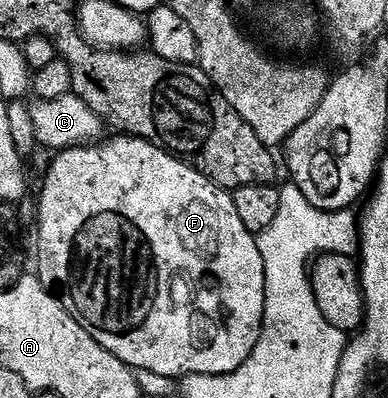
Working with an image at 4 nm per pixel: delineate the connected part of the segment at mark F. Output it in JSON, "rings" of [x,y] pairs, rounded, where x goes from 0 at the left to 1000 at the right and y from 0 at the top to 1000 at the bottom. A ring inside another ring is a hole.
{"rings":[[[302,337],[289,347],[294,352],[263,349],[255,367],[160,372],[139,389],[147,394],[129,407],[126,425],[116,432],[116,455],[106,462],[106,492],[93,495],[95,550],[90,575],[95,573],[98,673],[90,676],[90,691],[95,701],[103,704],[111,721],[152,746],[157,766],[178,781],[183,799],[193,799],[193,809],[204,809],[204,819],[214,819],[214,829],[224,829],[224,839],[235,839],[235,849],[245,849],[245,859],[255,859],[255,869],[265,869],[265,879],[296,889],[338,927],[361,930],[366,937],[371,937],[369,932],[387,935],[394,945],[448,945],[448,950],[490,945],[492,940],[582,945],[606,930],[616,930],[616,920],[626,920],[626,910],[637,910],[637,899],[647,899],[647,889],[673,847],[673,822],[683,807],[683,681],[678,678],[678,638],[668,638],[660,590],[642,583],[637,568],[626,568],[626,558],[616,548],[616,528],[606,528],[598,490],[582,475],[567,472],[564,465],[546,462],[521,432],[503,427],[490,412],[479,412],[474,402],[456,399],[443,382],[420,372],[402,372],[376,352],[356,352],[348,342],[325,342],[320,337]]]}

